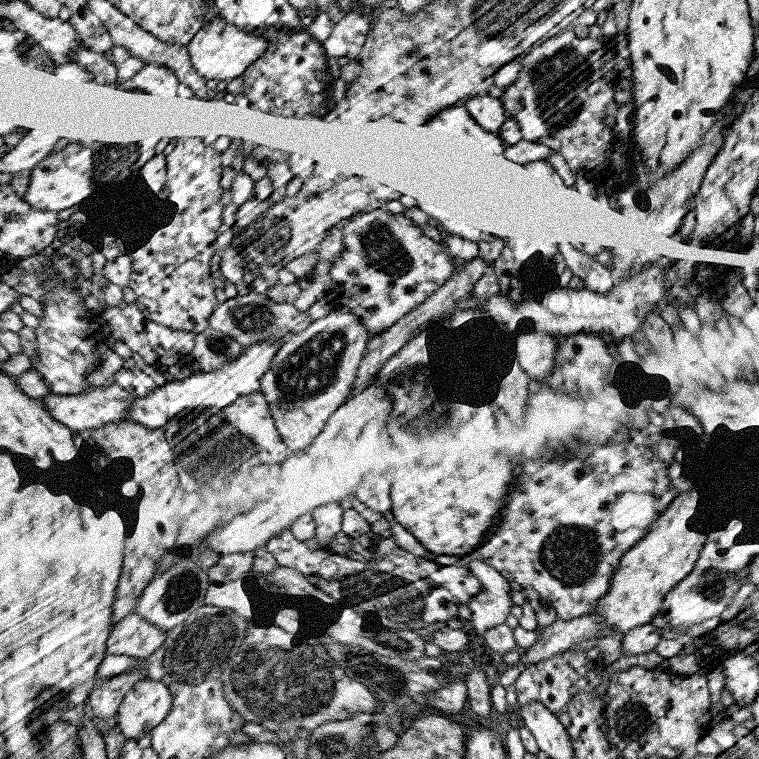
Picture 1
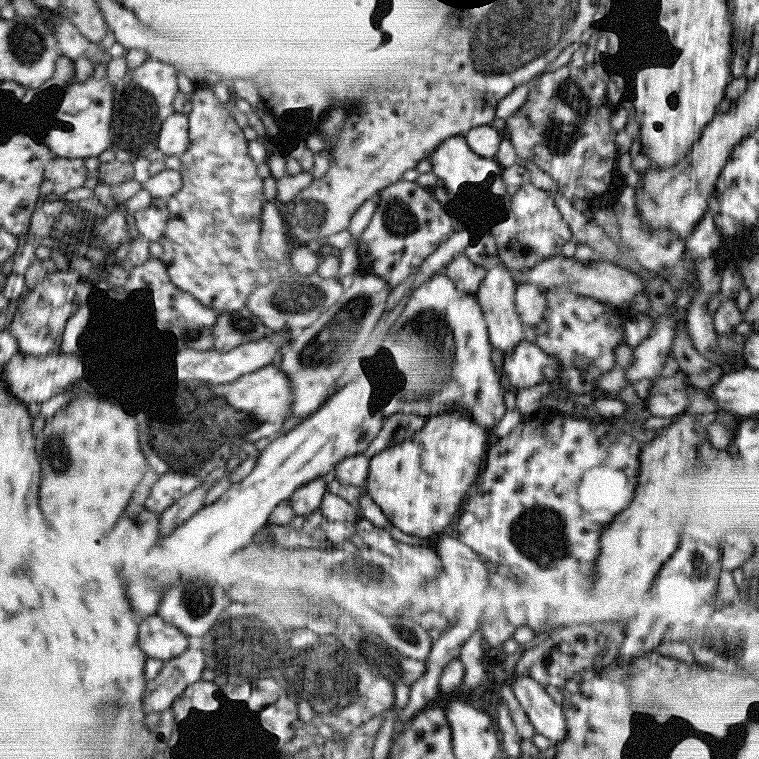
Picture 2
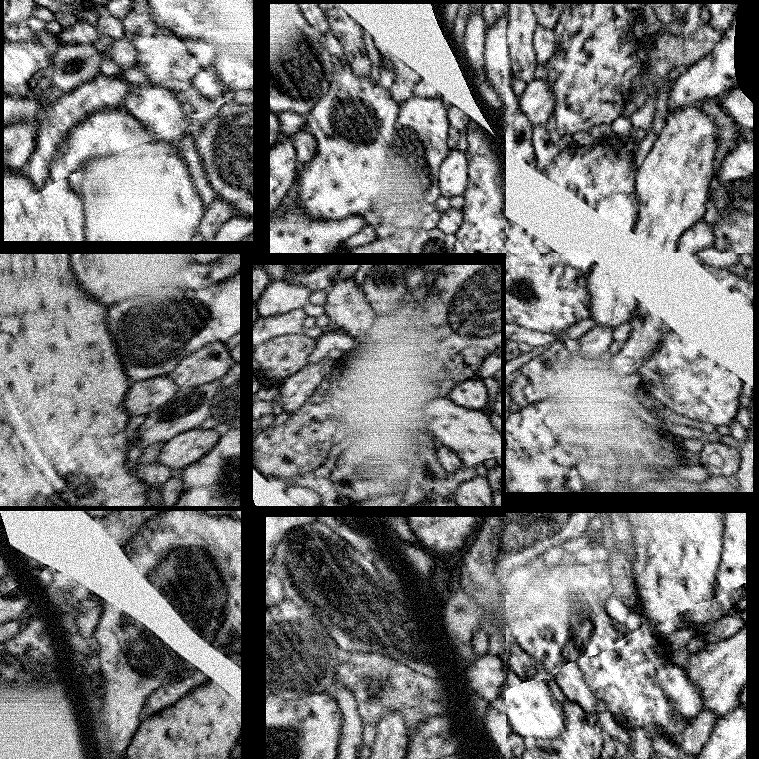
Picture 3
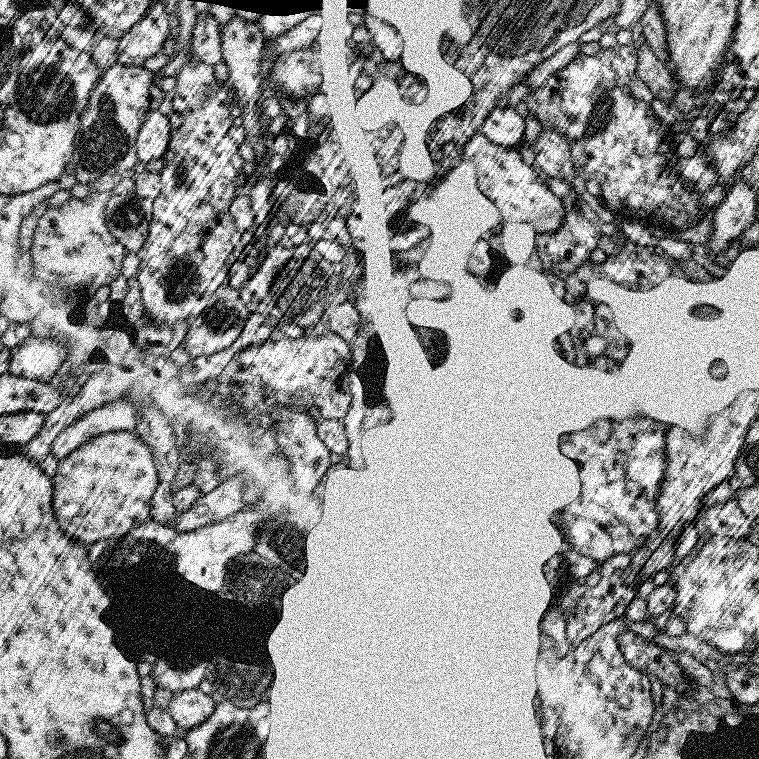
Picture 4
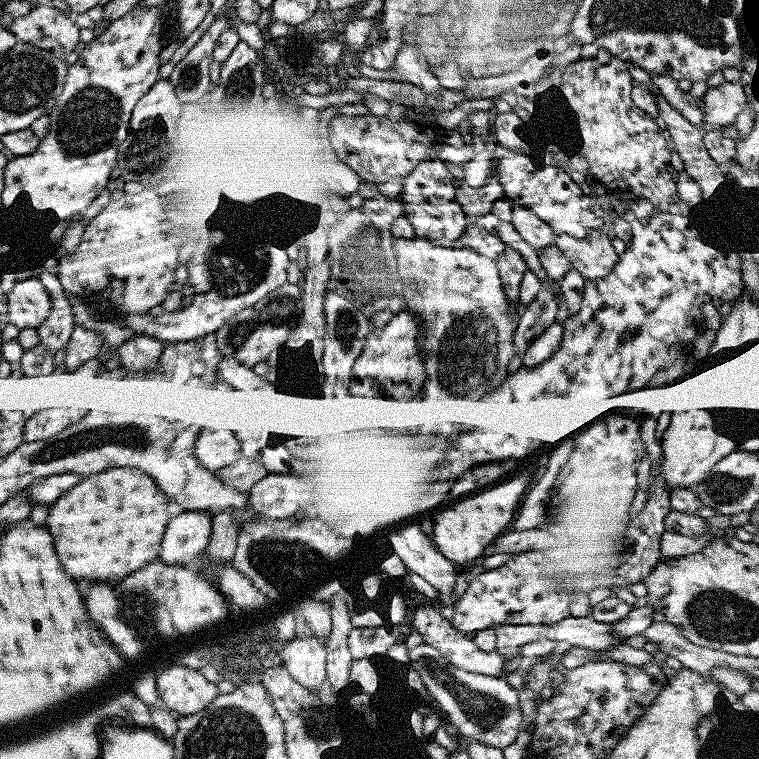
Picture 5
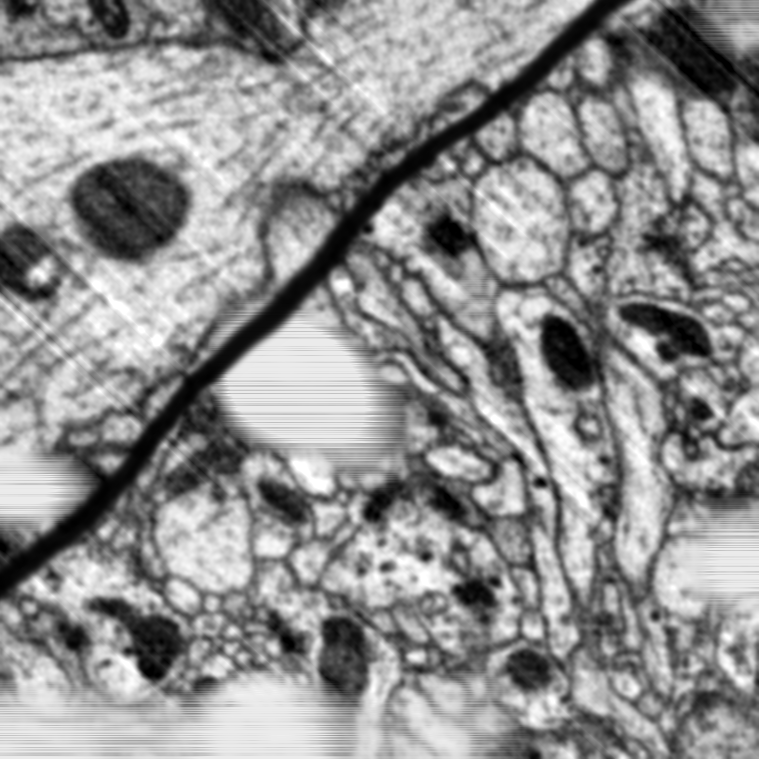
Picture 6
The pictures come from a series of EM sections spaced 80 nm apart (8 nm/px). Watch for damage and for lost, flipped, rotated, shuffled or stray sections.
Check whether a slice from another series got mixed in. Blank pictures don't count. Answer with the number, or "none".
6

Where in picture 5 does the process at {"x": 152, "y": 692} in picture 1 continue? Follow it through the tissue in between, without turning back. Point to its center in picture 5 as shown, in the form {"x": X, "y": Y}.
{"x": 184, "y": 690}

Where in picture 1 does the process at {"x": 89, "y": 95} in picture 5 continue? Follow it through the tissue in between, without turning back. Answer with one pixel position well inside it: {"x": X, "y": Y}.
{"x": 62, "y": 180}

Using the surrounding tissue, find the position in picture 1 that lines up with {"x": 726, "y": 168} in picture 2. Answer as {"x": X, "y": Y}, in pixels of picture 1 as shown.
{"x": 725, "y": 156}

